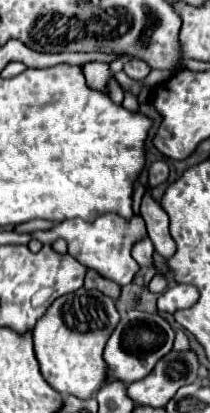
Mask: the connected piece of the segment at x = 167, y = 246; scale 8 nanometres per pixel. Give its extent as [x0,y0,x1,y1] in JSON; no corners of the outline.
[140,193,176,259]

